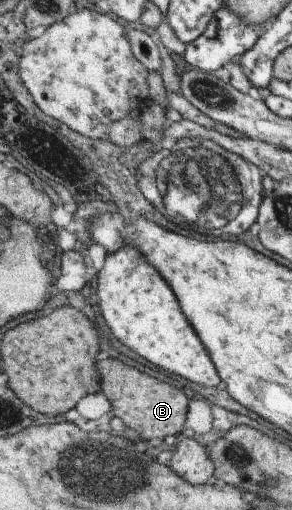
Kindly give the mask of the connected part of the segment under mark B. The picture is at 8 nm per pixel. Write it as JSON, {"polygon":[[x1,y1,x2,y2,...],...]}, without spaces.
{"polygon":[[108,358,98,362,98,368,102,376,102,390,112,402,114,414,123,420,126,426,136,430,152,444,155,441,159,443,170,434,179,437,185,434,184,426,189,399,184,391,154,376,149,376,146,372,140,372,138,368,132,368,122,360]]}

